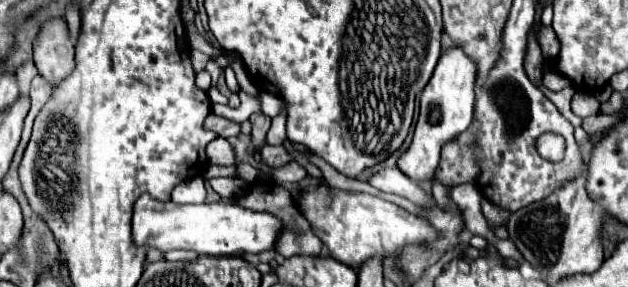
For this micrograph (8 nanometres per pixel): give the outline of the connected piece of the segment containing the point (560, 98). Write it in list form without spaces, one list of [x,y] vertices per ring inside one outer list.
[[[541,85],[541,91],[545,93],[545,97],[547,99],[551,99],[555,105],[557,105],[557,109],[571,121],[571,125],[573,127],[579,127],[581,125],[581,117],[577,117],[571,109],[569,109],[569,103],[571,103],[571,97],[573,97],[573,89],[563,89],[563,91],[557,91],[557,93],[553,93],[553,91],[549,91],[549,89],[545,89],[543,85]]]

